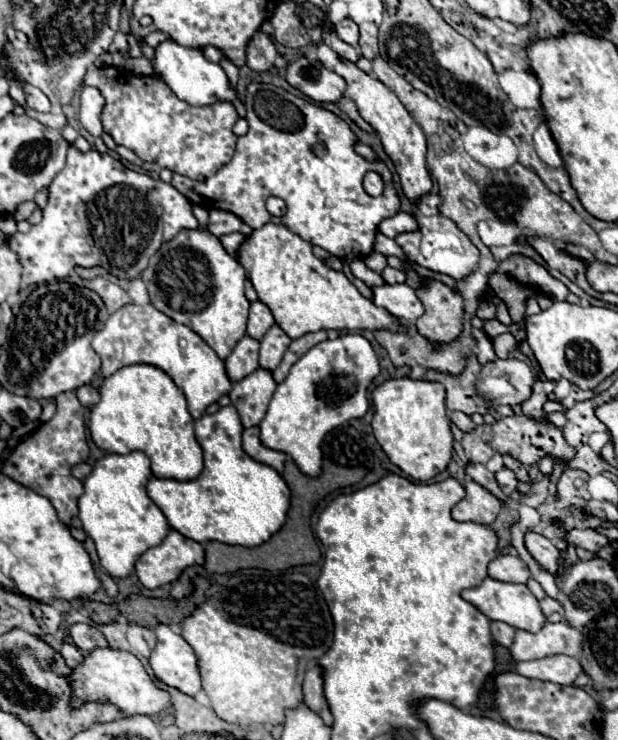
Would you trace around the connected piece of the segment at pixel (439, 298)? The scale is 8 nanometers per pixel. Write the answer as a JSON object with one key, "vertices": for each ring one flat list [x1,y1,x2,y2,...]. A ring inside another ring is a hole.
{"vertices":[[425,278,415,292,425,308,425,314,415,324,417,332,433,344,455,342,461,336,465,322,461,292,435,278]]}

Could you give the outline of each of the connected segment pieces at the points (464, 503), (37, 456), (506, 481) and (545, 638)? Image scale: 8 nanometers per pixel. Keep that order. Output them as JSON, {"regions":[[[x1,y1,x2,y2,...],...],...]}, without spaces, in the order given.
{"regions":[[[473,480,465,482,465,492,465,498,453,508,453,518,459,522,491,524,501,512,501,500]],[[63,392,55,398,57,412,55,416,37,428,33,434,25,436,9,458,3,460,3,474,11,480,31,488,33,492,45,496,55,506,59,518,67,524,73,516,77,516,77,500,83,494,83,482,73,478,71,468,89,458,89,446,85,436,85,420,83,408,75,396,75,392]],[[503,468,503,470,495,472,495,478,497,478,497,484,499,484,499,488,503,490,505,496,511,496,517,490,517,478,511,470]],[[547,622,541,632,531,634,517,630,515,644,511,646,513,660,539,660,555,654,577,656,583,650,583,636,565,622]]]}

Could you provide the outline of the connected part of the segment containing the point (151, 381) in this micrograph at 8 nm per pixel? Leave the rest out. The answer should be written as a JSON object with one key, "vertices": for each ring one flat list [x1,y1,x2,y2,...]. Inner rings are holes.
{"vertices":[[147,364,125,366,101,384,101,400,93,406,89,418,93,442,111,454,129,454,141,450,151,460,155,478,179,482,195,480,203,470,203,454,195,440,193,418,187,412,183,392,159,368]]}

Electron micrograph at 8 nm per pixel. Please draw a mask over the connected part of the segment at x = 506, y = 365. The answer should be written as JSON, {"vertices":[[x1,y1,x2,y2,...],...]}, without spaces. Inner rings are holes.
{"vertices":[[512,357,505,360,496,359,491,364,491,376,503,376,515,388,513,396,499,400,501,404,517,406,517,404,521,404,521,402,525,402,529,398,531,386,533,386,533,374,531,374,531,368,525,362]]}

